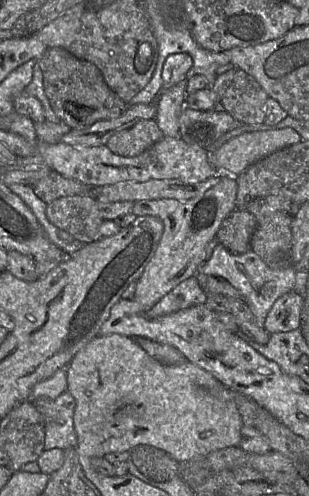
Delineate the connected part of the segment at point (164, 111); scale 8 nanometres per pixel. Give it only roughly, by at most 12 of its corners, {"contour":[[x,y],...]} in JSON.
{"contour":[[186,82],[162,90],[155,101],[164,137],[178,137]]}

